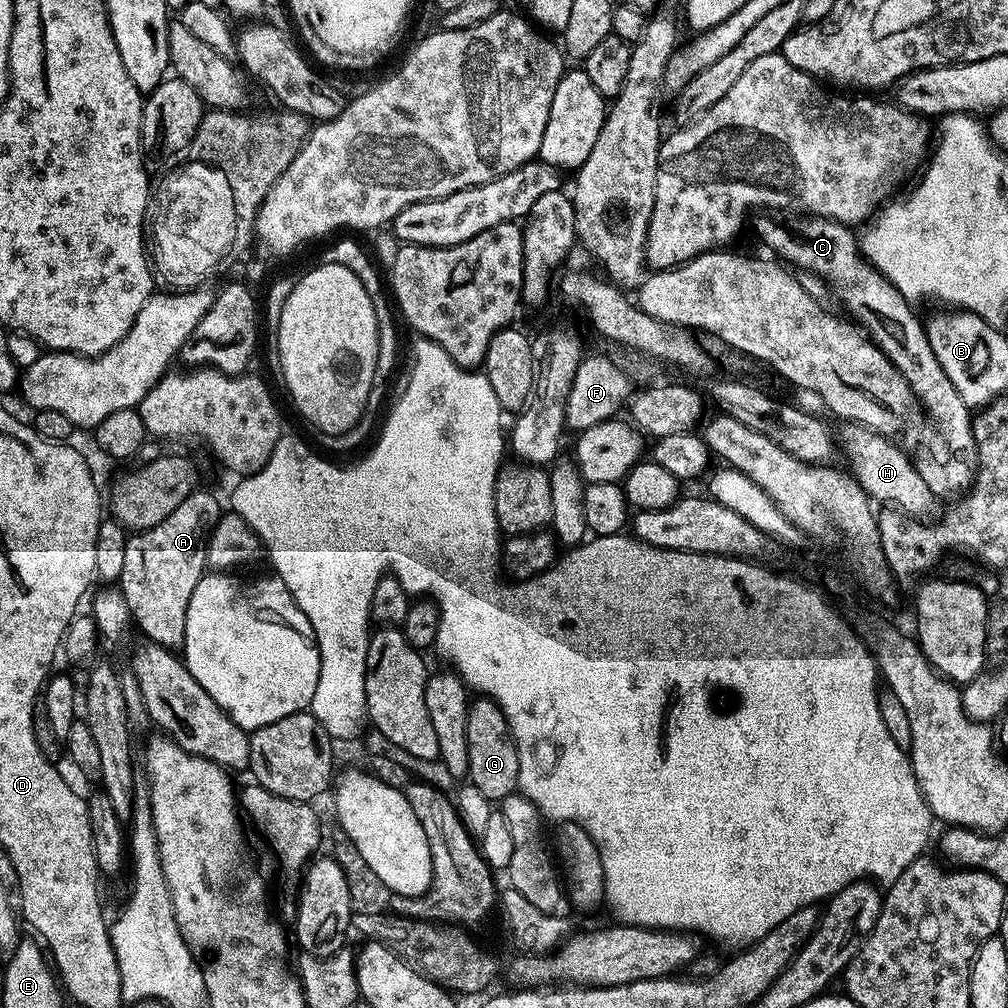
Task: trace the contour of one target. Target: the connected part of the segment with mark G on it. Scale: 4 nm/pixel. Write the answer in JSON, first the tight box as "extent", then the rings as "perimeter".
{"extent":[466,698,518,802],"perimeter":[[[476,698],[469,703],[466,742],[467,779],[470,784],[477,787],[491,802],[502,802],[507,796],[513,795],[518,788],[518,750],[506,714],[502,714],[502,710],[495,702],[487,698]]]}

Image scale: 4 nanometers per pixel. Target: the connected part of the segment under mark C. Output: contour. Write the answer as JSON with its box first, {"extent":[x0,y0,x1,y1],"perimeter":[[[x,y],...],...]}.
{"extent":[750,212,978,498],"perimeter":[[[760,212],[751,217],[750,226],[755,234],[775,257],[780,256],[781,261],[786,260],[828,284],[853,317],[850,318],[864,326],[867,337],[902,374],[917,403],[922,404],[930,422],[929,430],[905,431],[900,444],[930,492],[937,498],[944,498],[951,492],[963,493],[973,483],[978,461],[972,412],[939,366],[930,348],[927,331],[912,312],[911,303],[863,257],[851,227],[825,216],[804,216],[799,223],[788,226],[778,224],[771,216],[771,213]]]}

